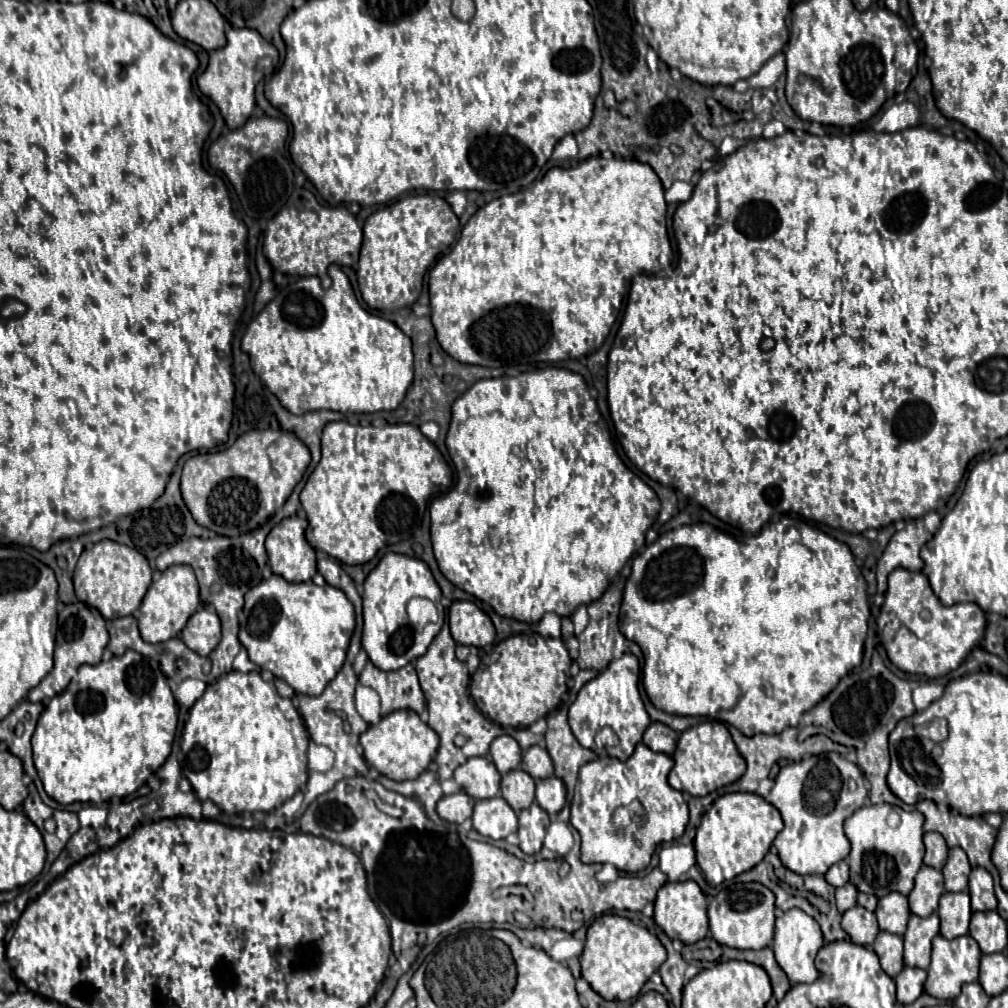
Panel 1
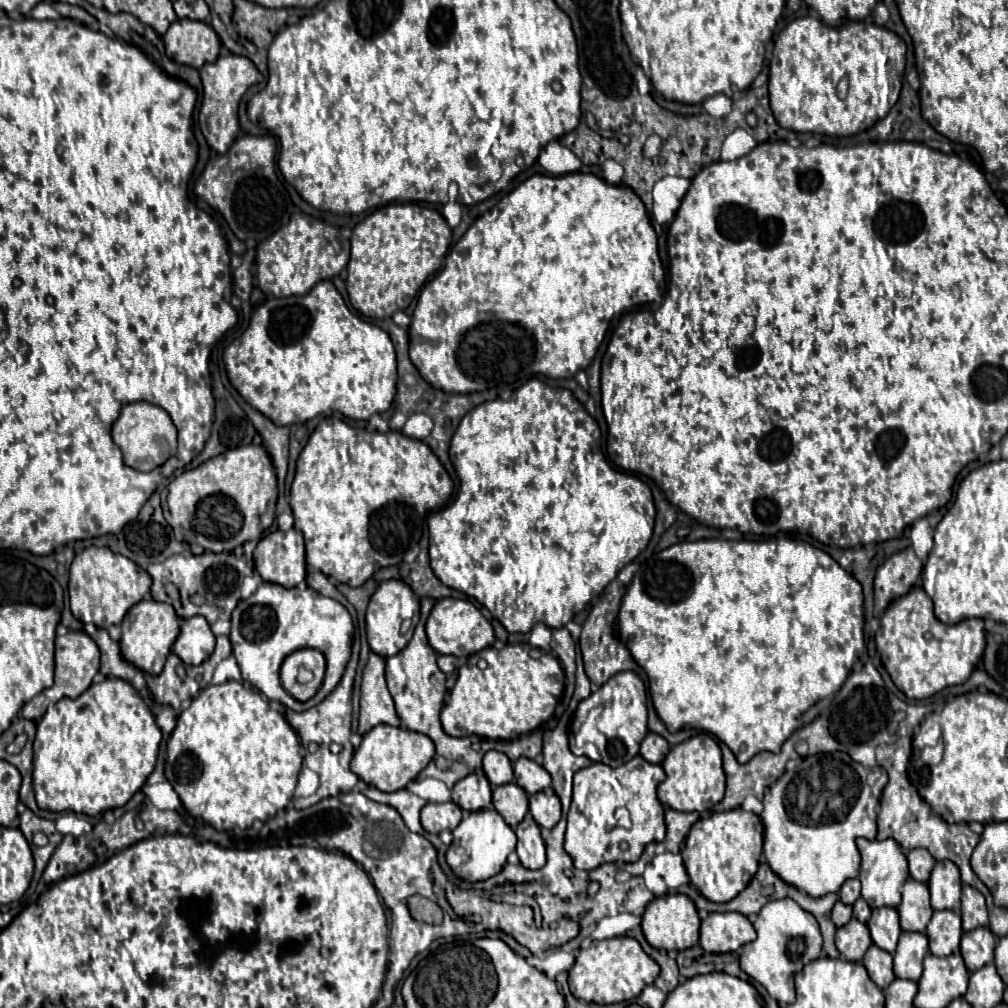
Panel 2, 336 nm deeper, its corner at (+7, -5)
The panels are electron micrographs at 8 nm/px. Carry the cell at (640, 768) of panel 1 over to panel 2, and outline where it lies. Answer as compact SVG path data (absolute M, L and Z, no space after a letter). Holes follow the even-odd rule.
M641 755L633 757L617 769L605 763L593 763L573 777L573 801L567 813L565 851L573 857L577 869L595 869L603 863L631 863L637 861L645 845L665 839L663 805L657 799L657 785L665 779L661 765L645 761ZM625 807L631 817L631 829L609 827L615 809Z

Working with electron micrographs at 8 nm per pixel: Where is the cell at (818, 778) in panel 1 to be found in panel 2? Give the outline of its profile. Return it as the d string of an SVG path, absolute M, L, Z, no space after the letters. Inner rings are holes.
M841 751L805 757L801 765L785 771L785 775L767 789L763 799L765 809L761 813L761 821L765 827L763 849L773 873L777 873L785 883L809 893L811 897L837 893L849 877L859 875L861 857L855 839L859 837L865 837L869 841L876 839L876 808L887 782L888 775L882 767L875 766L871 769L863 767L861 763L855 763L847 753Z

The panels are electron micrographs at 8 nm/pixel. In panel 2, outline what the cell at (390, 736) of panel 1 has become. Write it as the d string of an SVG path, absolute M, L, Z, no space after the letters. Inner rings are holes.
M377 725L363 735L363 743L353 755L351 771L367 785L391 793L391 791L405 789L407 783L413 781L421 769L427 767L433 755L435 755L435 745L427 735L409 729L391 727L391 725Z

